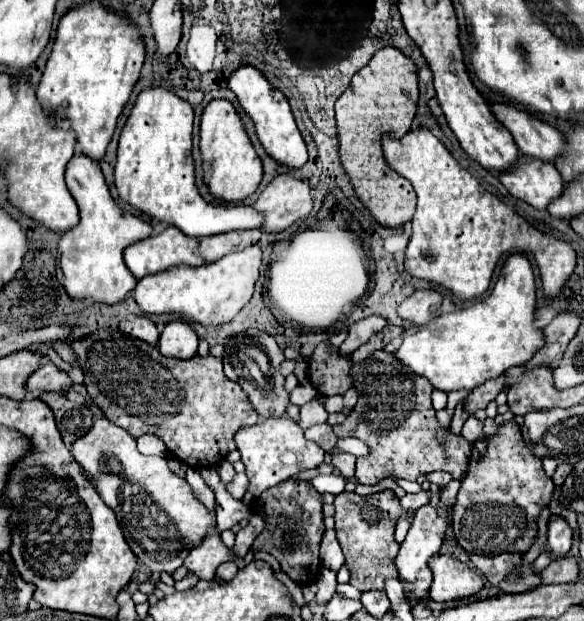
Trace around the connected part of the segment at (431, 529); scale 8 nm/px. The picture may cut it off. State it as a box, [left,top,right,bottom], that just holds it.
[395,503,447,599]

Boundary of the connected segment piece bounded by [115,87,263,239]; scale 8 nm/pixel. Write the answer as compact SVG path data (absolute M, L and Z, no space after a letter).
M161 87L141 91L119 135L115 163L115 187L119 199L153 219L177 227L193 239L203 239L237 229L261 227L263 215L259 215L253 207L215 207L201 199L195 187L195 169L191 159L191 129L193 109L187 101Z

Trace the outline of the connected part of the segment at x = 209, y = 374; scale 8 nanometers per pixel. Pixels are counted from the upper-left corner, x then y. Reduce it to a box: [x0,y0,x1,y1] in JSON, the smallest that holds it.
[71,331,259,467]

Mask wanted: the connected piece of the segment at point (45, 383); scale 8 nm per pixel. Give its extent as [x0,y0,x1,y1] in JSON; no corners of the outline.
[27,361,73,393]

